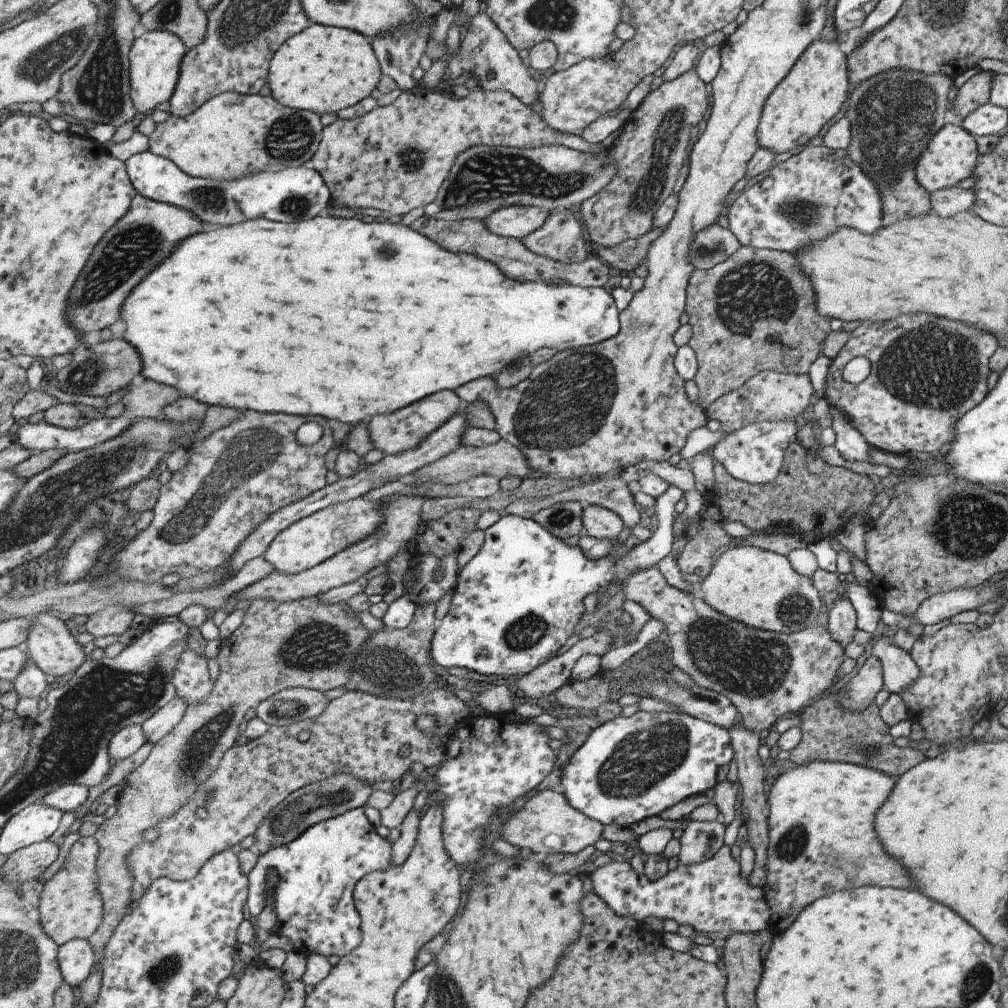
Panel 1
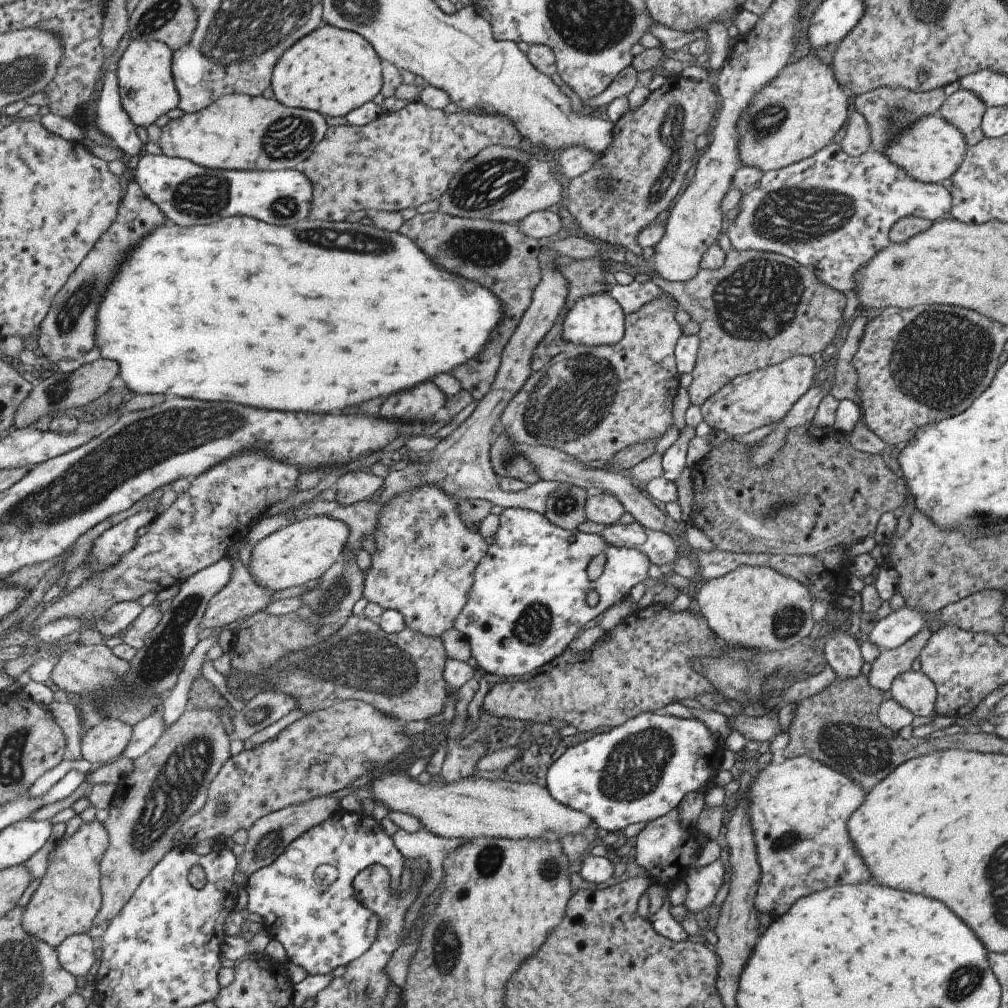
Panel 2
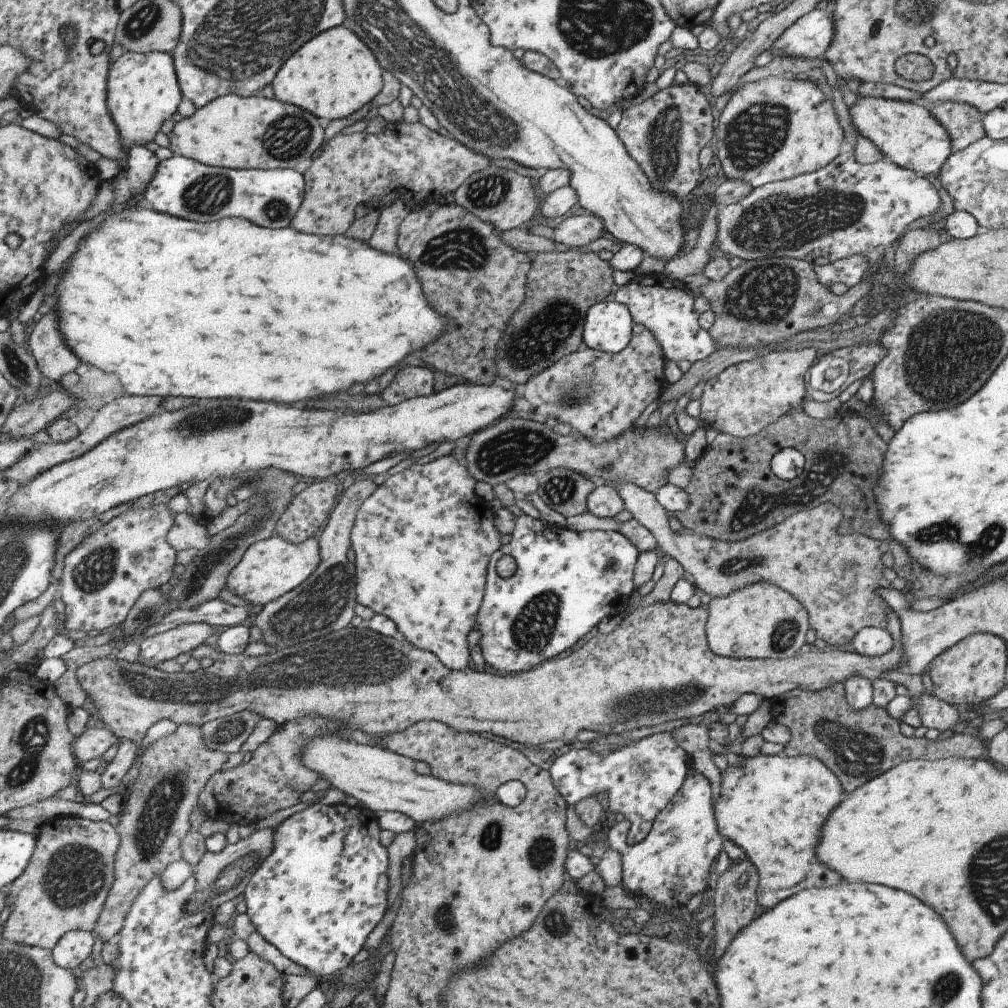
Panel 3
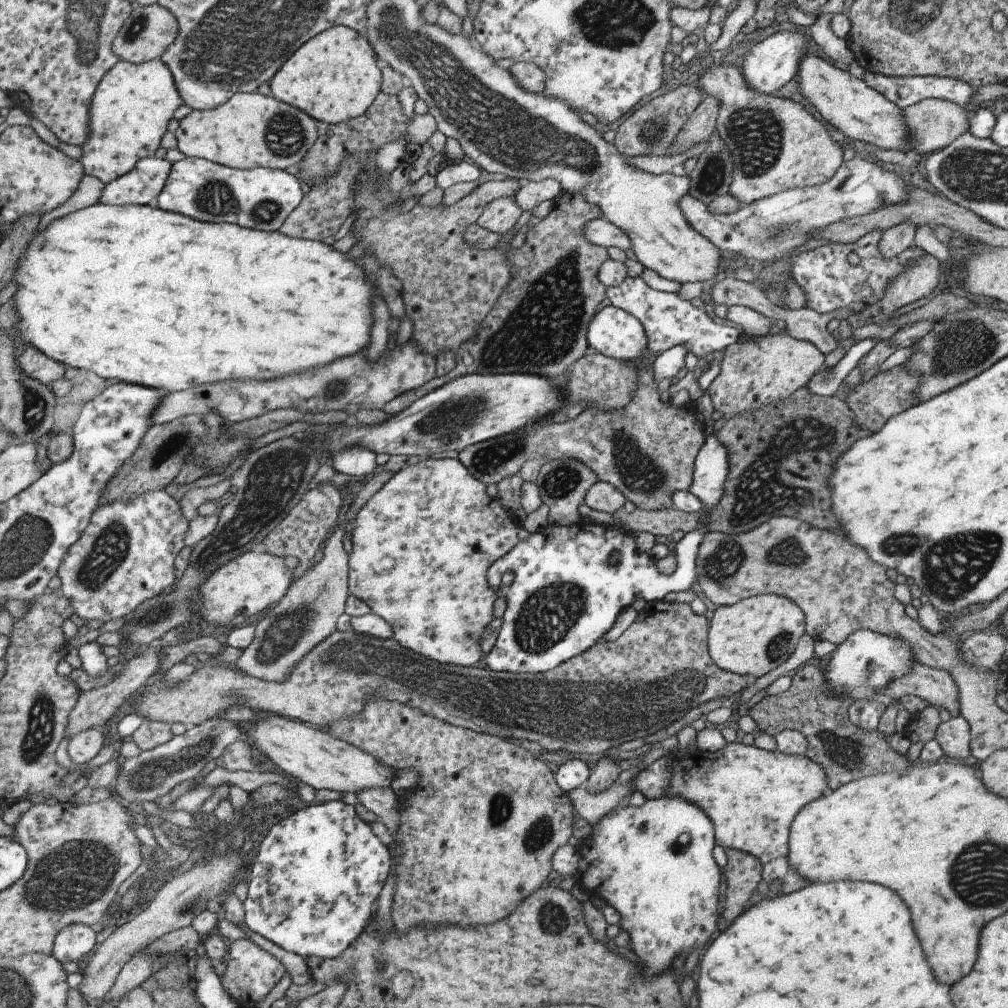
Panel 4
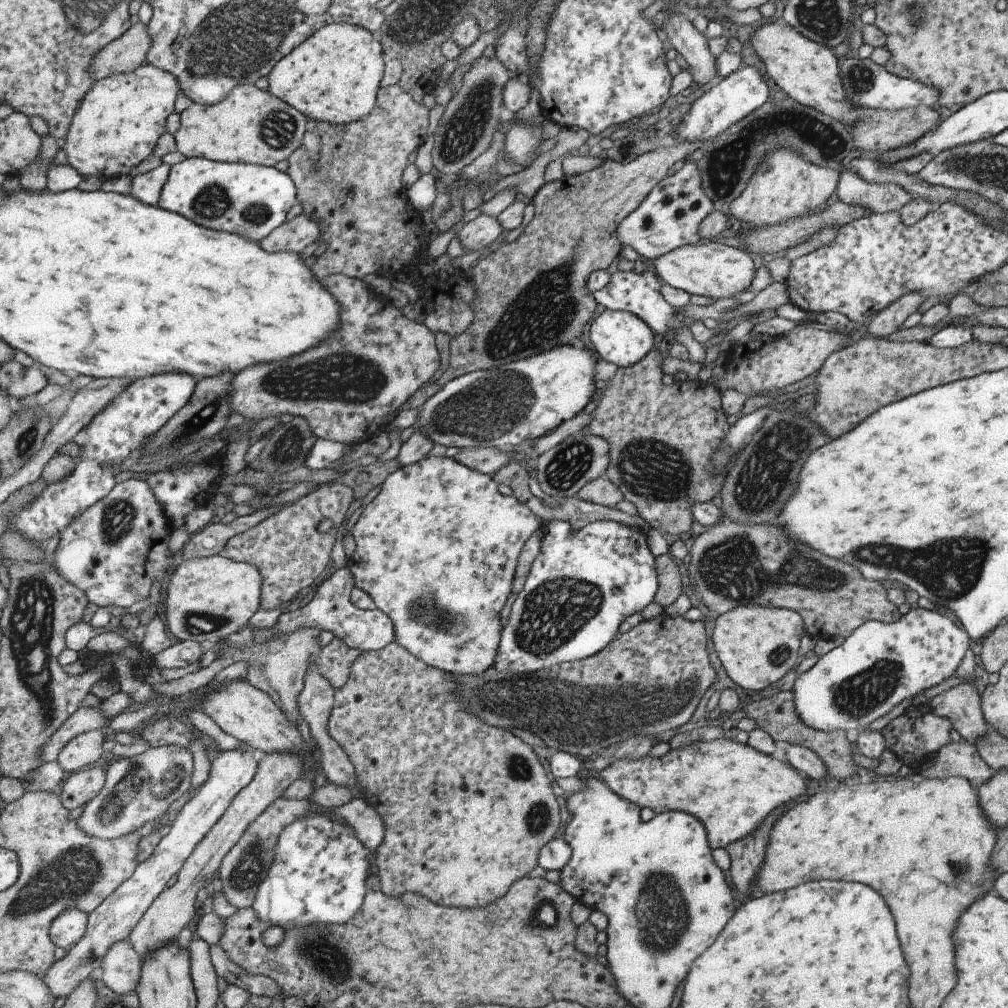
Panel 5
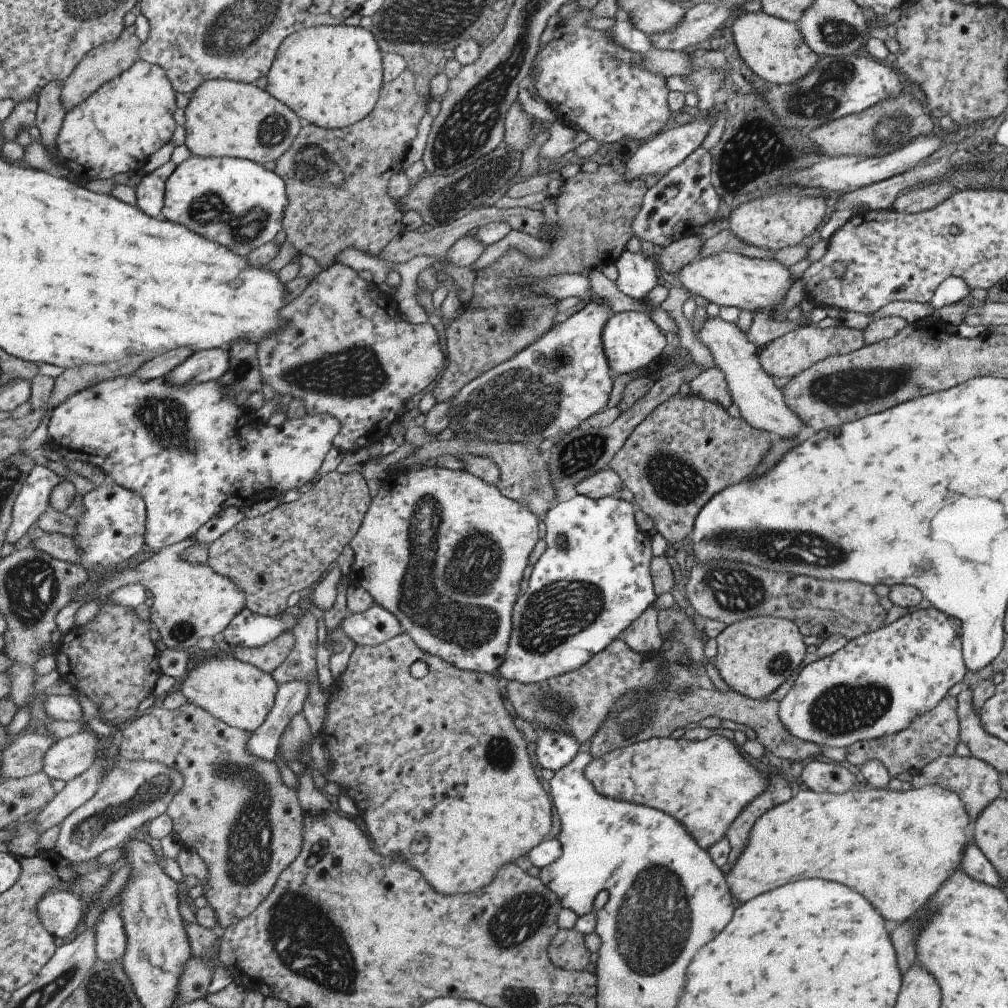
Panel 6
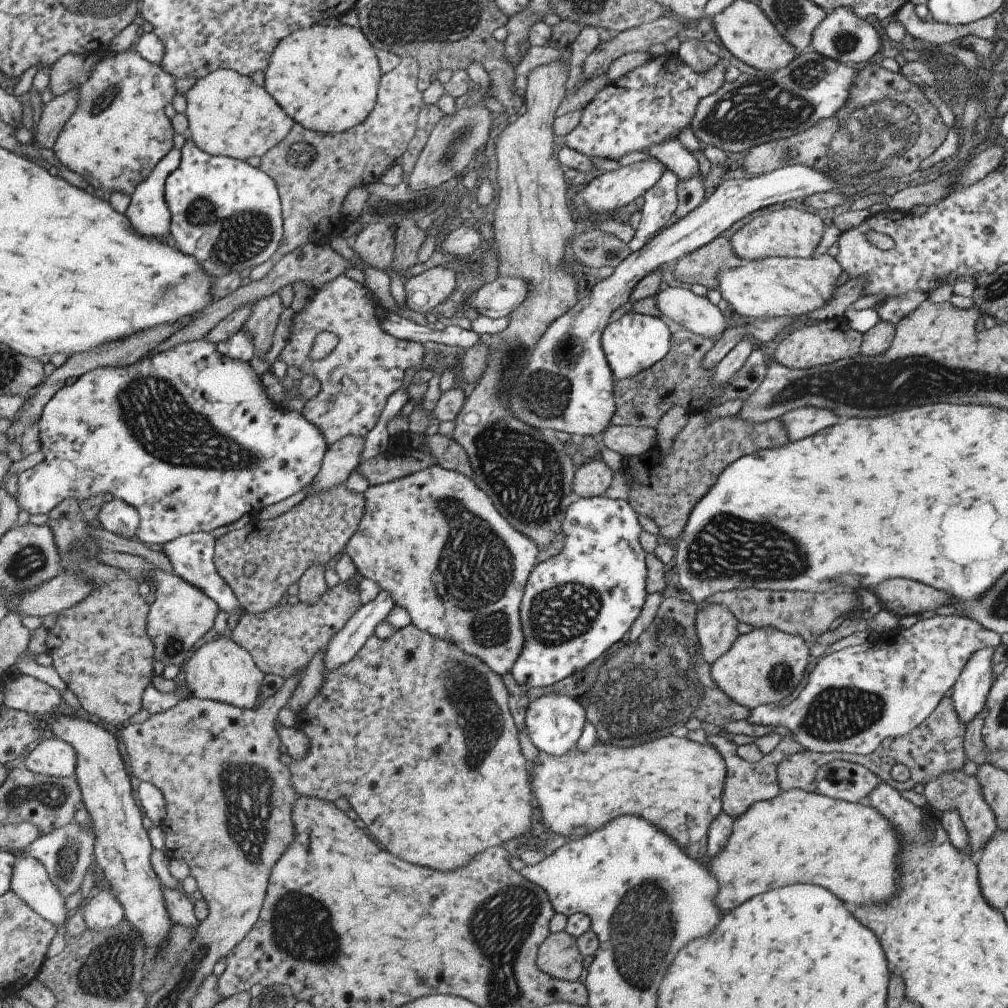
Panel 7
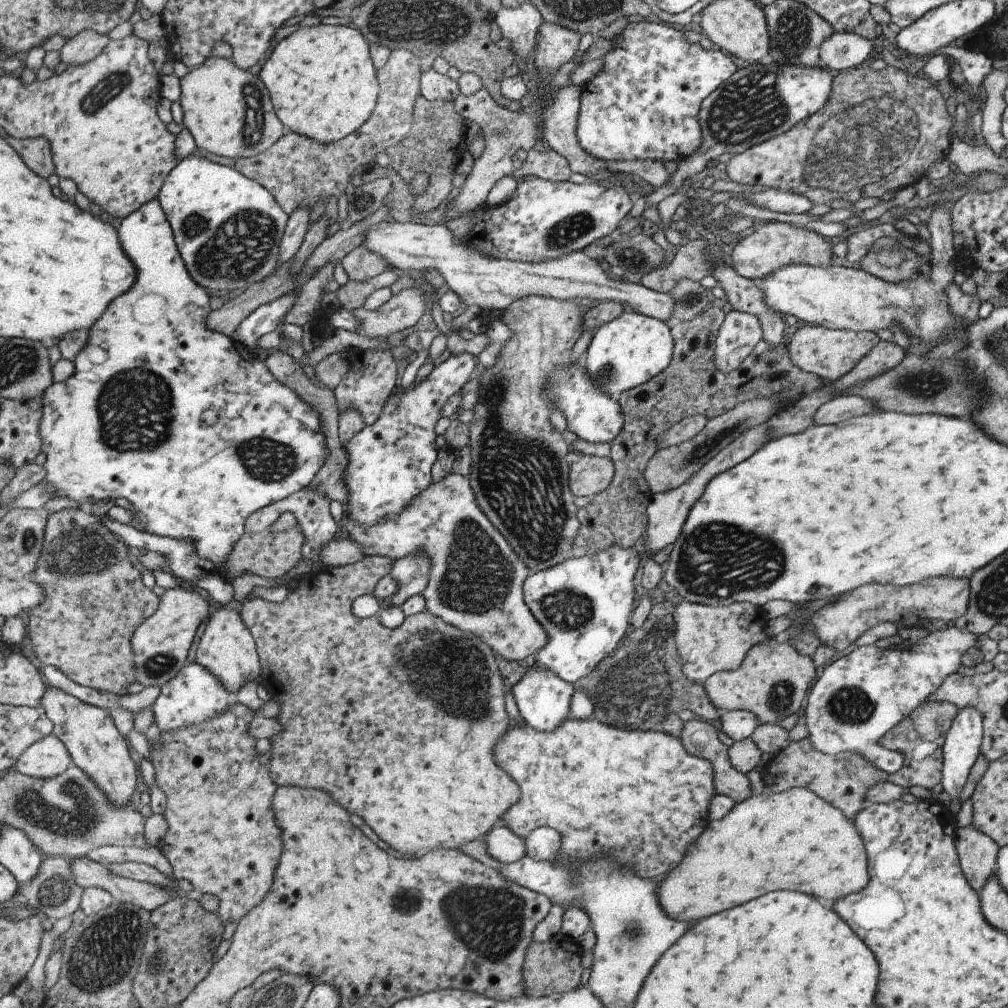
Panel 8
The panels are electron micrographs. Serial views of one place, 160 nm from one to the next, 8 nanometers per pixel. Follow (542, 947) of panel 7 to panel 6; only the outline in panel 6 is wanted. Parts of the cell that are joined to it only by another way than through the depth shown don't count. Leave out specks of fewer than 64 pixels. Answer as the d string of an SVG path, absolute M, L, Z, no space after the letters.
M572 928L558 929L547 947L547 956L551 964L563 970L590 969L590 954L584 944L584 935Z

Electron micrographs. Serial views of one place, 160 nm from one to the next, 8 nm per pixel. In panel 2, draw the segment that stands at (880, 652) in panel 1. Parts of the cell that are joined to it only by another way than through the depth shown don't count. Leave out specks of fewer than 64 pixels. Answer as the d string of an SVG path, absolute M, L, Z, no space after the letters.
M905 671L891 681L892 700L913 716L933 718L936 712L935 685L921 671Z

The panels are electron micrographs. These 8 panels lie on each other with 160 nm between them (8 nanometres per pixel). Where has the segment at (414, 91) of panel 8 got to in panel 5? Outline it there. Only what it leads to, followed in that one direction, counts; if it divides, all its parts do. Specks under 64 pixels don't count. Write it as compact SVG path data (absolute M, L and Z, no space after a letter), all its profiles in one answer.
M397 84L381 86L373 112L357 122L334 125L309 119L304 143L288 158L287 172L296 184L303 214L316 219L322 227L318 245L328 244L311 266L317 279L323 280L337 273L364 279L373 273L392 277L405 272L414 278L414 272L425 266L429 239L423 232L421 215L409 208L409 200L405 198L407 191L399 182L409 166L409 154L428 136L429 118L429 110Z

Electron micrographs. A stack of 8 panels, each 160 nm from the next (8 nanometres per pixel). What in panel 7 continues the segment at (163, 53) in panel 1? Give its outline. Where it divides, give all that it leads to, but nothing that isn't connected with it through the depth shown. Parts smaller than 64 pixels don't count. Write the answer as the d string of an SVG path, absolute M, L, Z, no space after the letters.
M135 50L102 57L89 80L78 85L79 106L57 140L56 158L67 169L87 178L96 193L125 192L133 197L137 186L174 150L173 136L176 134L165 108L175 98L175 79L161 65L145 60Z

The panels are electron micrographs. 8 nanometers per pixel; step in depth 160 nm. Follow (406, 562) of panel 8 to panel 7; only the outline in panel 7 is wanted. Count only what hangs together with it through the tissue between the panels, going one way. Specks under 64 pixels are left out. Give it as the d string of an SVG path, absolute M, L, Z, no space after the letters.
M381 592L373 602L364 605L355 612L355 616L345 623L345 627L333 636L323 659L323 675L339 666L351 662L363 649L367 640L375 635L375 628L396 608L395 600L389 592Z

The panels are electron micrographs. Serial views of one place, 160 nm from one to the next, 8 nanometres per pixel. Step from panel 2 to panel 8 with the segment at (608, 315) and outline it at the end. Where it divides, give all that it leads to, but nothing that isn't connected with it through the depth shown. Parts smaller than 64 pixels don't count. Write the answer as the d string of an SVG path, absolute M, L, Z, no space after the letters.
M628 310L599 326L582 360L584 371L602 393L613 399L659 374L672 357L670 327L663 321Z

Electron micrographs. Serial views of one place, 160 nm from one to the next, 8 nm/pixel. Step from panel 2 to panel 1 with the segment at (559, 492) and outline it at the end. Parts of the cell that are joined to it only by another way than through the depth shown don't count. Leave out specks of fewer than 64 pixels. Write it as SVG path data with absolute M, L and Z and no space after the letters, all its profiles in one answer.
M579 501L553 503L537 511L531 519L540 524L549 534L565 539L573 534L582 534L582 509Z

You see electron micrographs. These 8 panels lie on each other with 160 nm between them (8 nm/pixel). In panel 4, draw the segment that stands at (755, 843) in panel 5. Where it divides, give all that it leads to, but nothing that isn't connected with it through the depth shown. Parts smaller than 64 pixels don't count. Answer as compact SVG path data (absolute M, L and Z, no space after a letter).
M726 848L724 851L726 863L723 870L726 874L727 888L720 912L721 928L743 912L747 900L762 879L762 864L756 856L732 848Z

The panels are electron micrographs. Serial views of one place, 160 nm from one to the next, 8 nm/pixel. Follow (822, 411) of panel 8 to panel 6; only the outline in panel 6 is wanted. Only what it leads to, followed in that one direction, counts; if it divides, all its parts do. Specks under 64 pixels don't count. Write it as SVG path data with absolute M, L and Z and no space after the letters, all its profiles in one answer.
M719 316L705 318L697 330L697 340L711 352L715 367L723 374L732 404L737 406L739 417L752 428L773 433L777 438L793 438L799 435L803 422L784 404L778 382L759 366L757 349L745 338L735 323L725 322Z

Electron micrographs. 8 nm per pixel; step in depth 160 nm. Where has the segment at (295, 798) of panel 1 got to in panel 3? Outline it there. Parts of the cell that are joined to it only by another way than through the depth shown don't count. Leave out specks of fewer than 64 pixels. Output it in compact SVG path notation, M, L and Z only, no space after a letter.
M279 824L273 828L255 831L246 839L241 839L233 844L229 843L218 853L207 850L193 869L196 877L196 895L188 900L190 908L203 911L206 903L216 907L227 900L236 902L242 897L253 875L273 852L274 830L278 829L278 826Z

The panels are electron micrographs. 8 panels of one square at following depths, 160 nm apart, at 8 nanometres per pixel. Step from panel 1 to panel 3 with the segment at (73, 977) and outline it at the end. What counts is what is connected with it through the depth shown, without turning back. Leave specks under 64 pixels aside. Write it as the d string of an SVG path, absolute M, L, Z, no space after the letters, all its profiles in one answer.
M77 929L69 931L52 950L56 963L63 968L71 969L81 966L95 948L96 936L92 931Z

